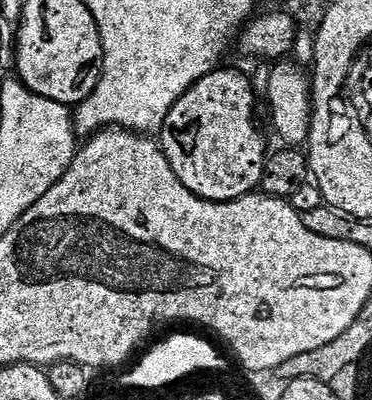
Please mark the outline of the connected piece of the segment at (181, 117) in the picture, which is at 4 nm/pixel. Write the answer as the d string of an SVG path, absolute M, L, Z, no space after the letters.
M218 68L194 82L184 98L169 109L165 124L159 131L159 145L175 176L179 176L192 194L212 202L229 202L244 194L254 193L260 187L261 167L267 157L266 151L261 151L257 146L237 146L240 134L245 138L253 134L253 86L239 71Z

